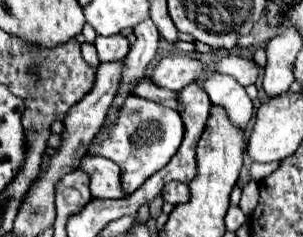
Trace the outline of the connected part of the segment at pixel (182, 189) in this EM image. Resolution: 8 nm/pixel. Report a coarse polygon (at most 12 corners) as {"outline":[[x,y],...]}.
{"outline":[[165,184],[163,200],[177,206],[189,200],[189,186]]}

